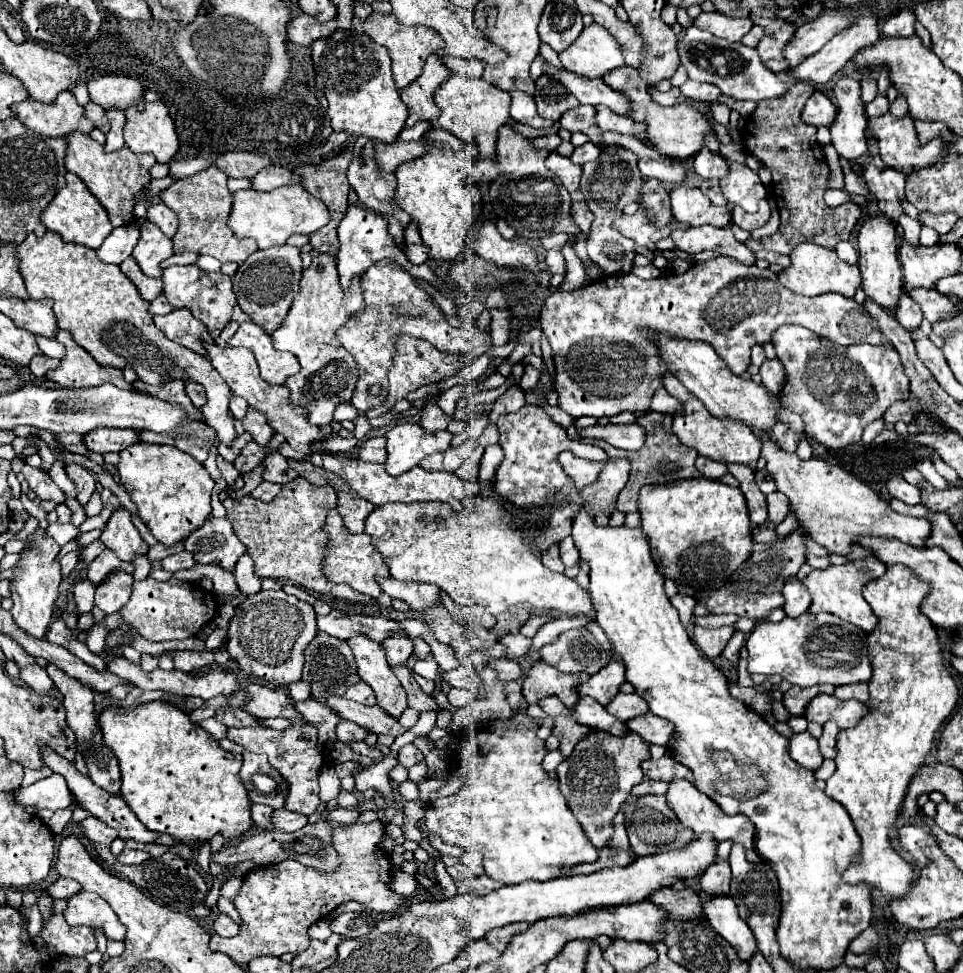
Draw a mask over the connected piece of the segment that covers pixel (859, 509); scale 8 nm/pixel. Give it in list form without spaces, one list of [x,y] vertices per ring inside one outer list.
[[[757,432],[763,442],[763,456],[767,458],[767,470],[773,474],[777,490],[789,498],[789,508],[805,534],[809,534],[819,546],[833,554],[849,552],[855,536],[893,536],[911,546],[923,546],[931,526],[925,518],[913,518],[897,514],[883,502],[869,486],[839,466],[823,460],[799,460],[797,454],[783,452],[769,440],[771,432]]]

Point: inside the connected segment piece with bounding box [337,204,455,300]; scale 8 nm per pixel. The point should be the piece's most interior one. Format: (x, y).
(363, 240)

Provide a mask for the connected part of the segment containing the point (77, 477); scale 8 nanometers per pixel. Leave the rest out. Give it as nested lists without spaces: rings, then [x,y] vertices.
[[[67,464],[65,466],[65,474],[67,474],[67,478],[75,484],[75,488],[77,488],[77,502],[81,502],[83,506],[87,506],[87,502],[89,502],[89,498],[91,498],[91,494],[95,492],[95,488],[97,488],[97,482],[95,482],[95,478],[93,478],[93,474],[89,472],[89,470],[85,470],[83,466],[77,466],[77,464]]]

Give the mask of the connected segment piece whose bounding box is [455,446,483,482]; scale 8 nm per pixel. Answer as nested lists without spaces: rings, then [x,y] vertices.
[[[477,446],[471,454],[469,454],[469,458],[457,468],[457,476],[461,478],[461,480],[477,480],[477,476],[479,476],[479,466],[481,466],[481,458],[483,458],[483,446]]]

